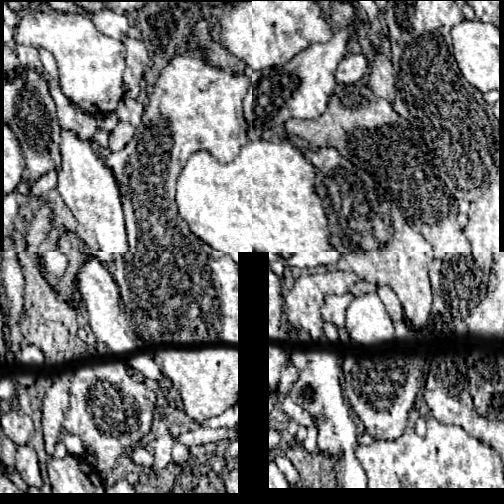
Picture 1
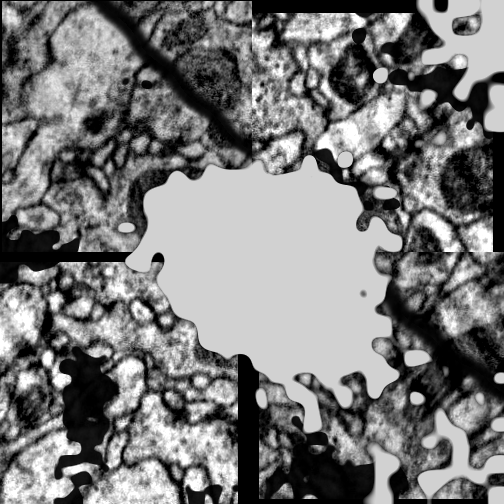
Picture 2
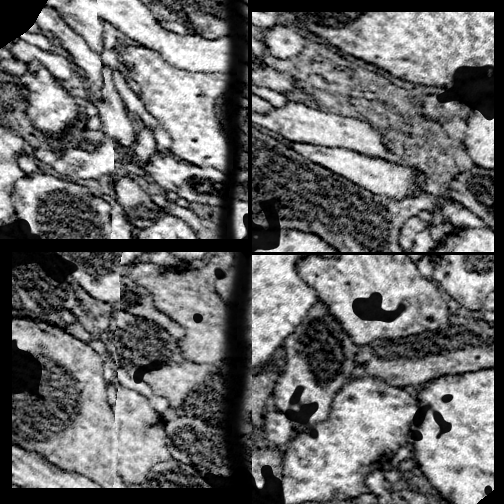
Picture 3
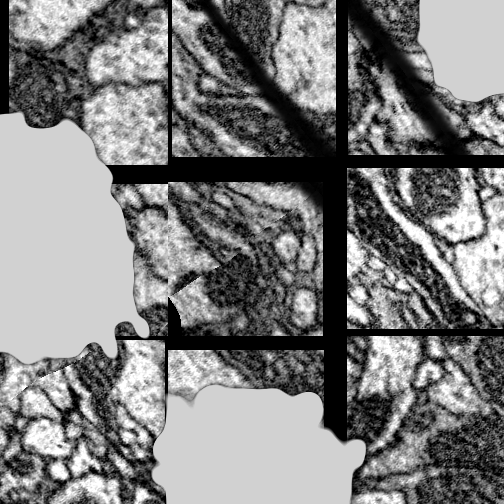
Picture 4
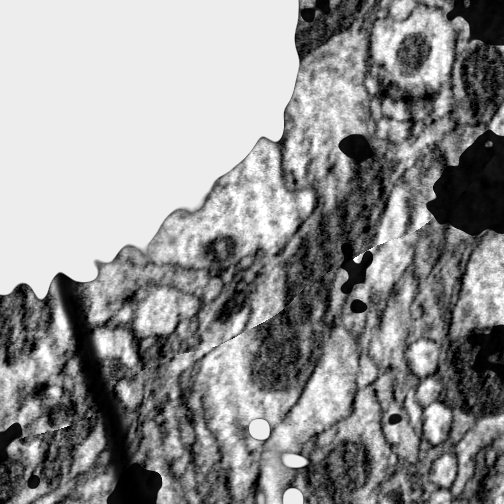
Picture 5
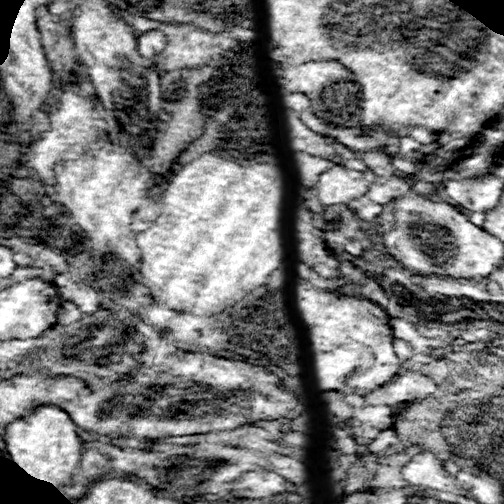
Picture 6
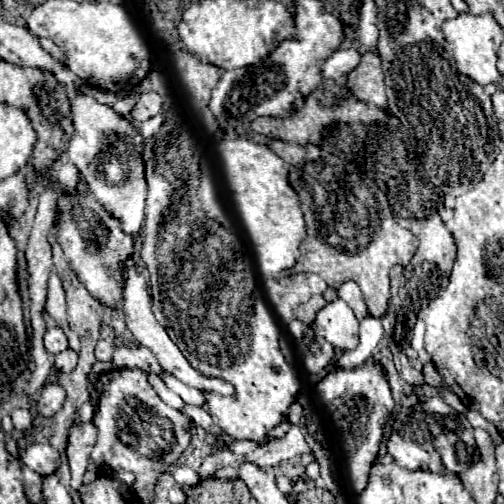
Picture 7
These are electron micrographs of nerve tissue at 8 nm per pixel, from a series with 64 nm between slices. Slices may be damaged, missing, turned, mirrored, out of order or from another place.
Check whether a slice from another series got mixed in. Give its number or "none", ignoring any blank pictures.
2

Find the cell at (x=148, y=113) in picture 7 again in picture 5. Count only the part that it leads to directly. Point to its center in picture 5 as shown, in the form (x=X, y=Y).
(x=392, y=131)

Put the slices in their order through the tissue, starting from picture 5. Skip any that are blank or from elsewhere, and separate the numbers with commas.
5, 3, 1, 7, 4, 6

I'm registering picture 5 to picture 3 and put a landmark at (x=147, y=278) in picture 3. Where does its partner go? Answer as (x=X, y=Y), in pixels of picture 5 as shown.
(x=95, y=310)

